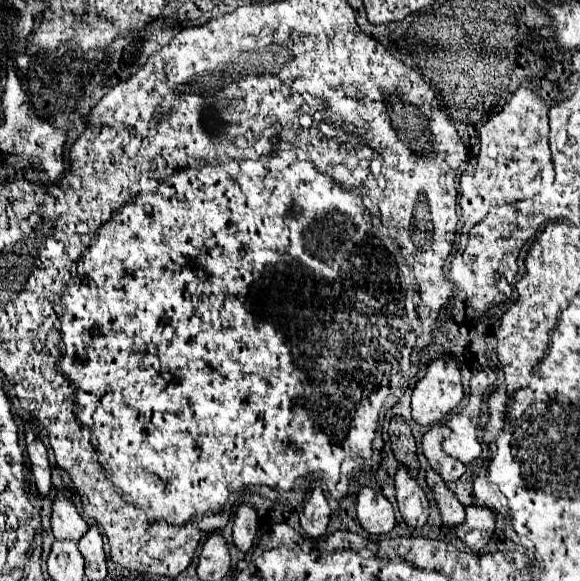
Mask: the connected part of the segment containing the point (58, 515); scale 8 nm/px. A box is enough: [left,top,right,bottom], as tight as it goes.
[52,492,88,540]

